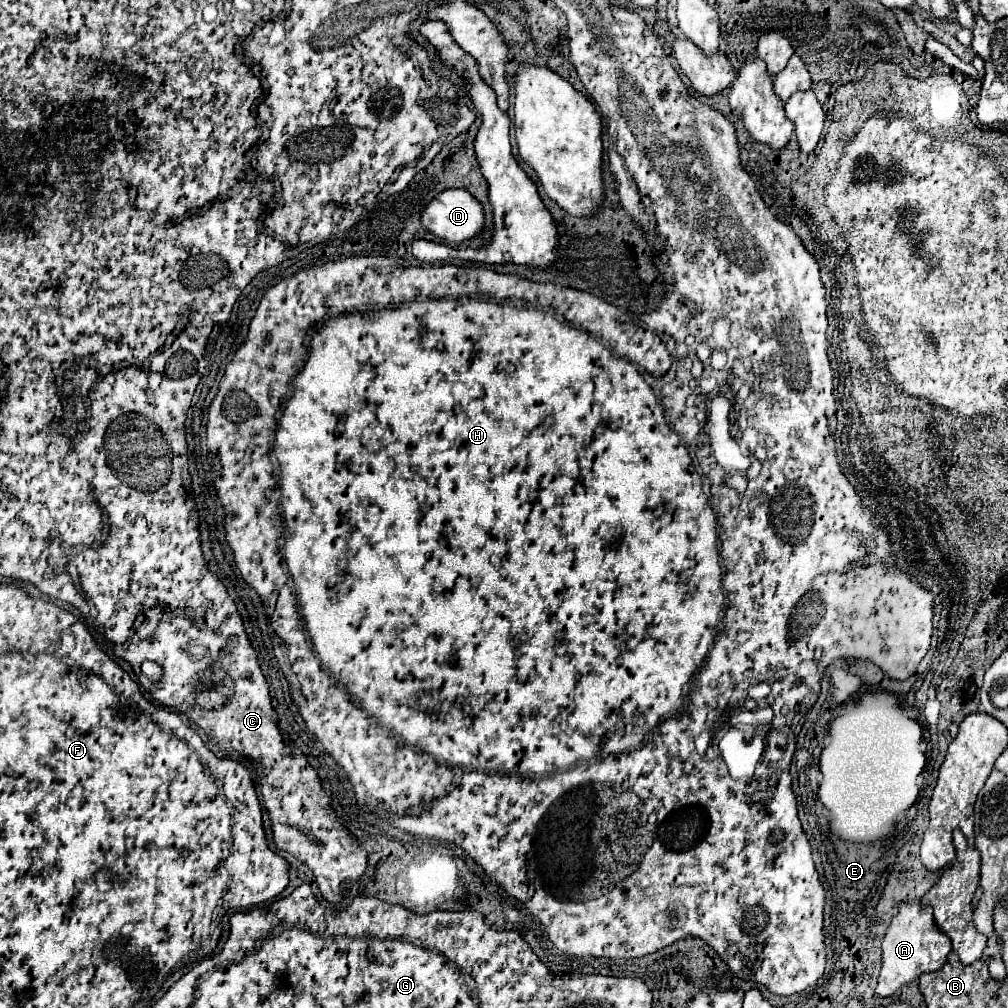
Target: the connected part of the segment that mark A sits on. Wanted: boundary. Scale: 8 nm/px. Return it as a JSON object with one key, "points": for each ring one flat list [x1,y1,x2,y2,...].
{"points":[[912,901,912,903,904,903,900,907,900,913,892,919,886,937,882,941,882,951,884,957,882,957,882,971,878,977,876,993,880,997,892,997,898,989,910,983,918,983,920,975,942,969,948,959,948,953,952,951,952,945,950,939,936,929,932,911,922,909,920,901]]}

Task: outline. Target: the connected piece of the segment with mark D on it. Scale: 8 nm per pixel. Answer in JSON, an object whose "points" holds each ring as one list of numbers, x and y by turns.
{"points":[[448,189,424,207,420,223,440,239,462,243,484,227,484,209,466,189]]}

